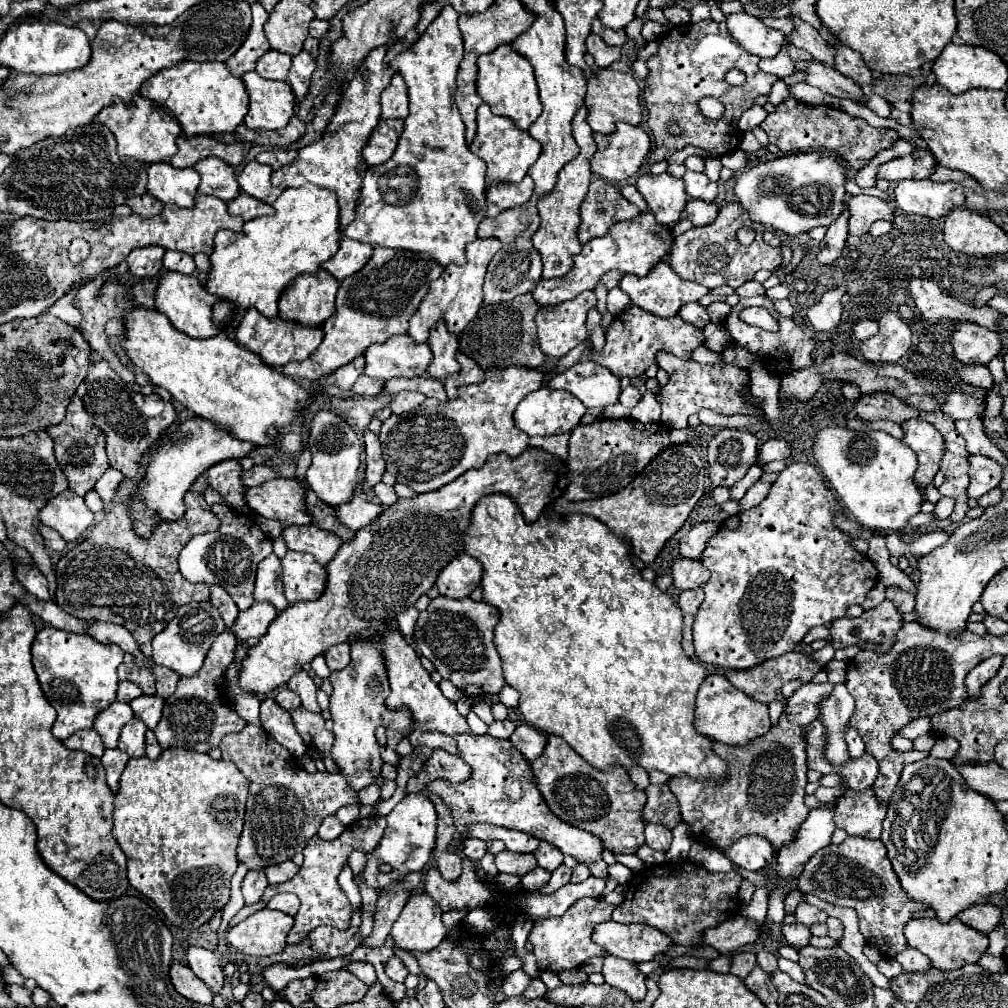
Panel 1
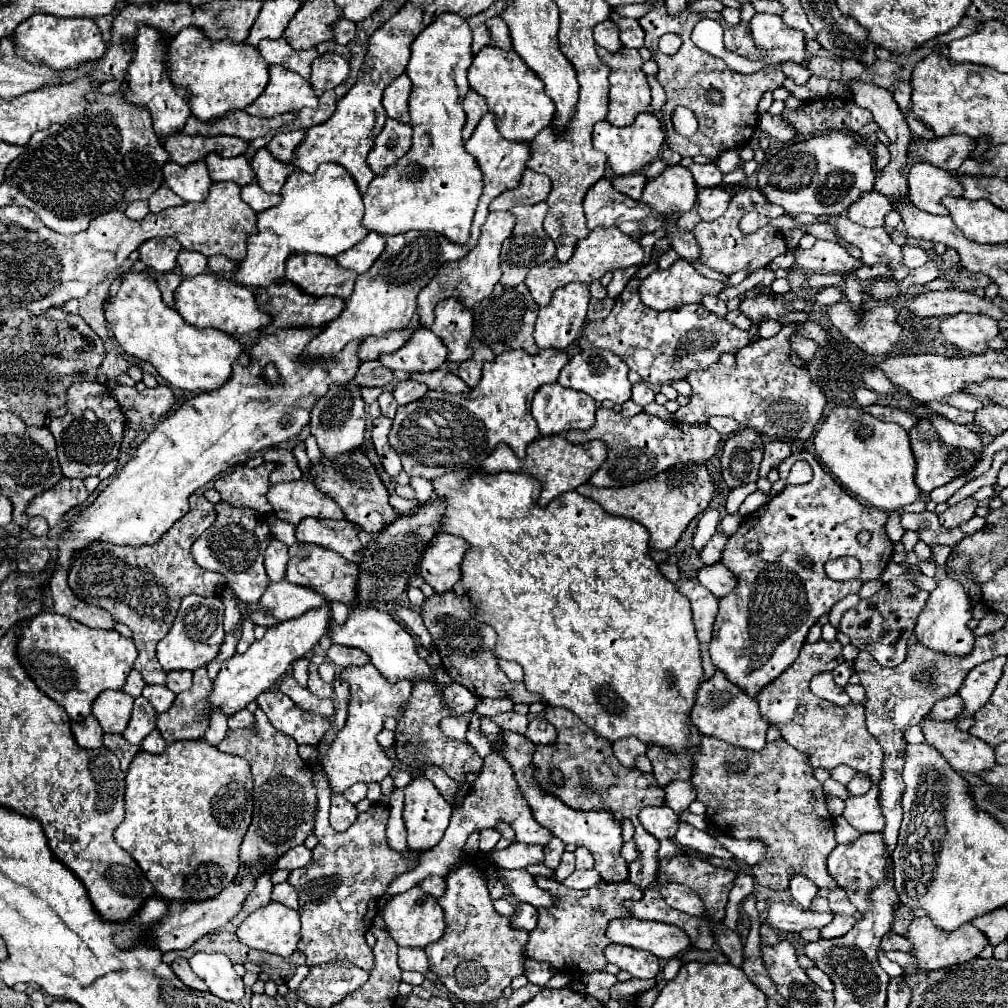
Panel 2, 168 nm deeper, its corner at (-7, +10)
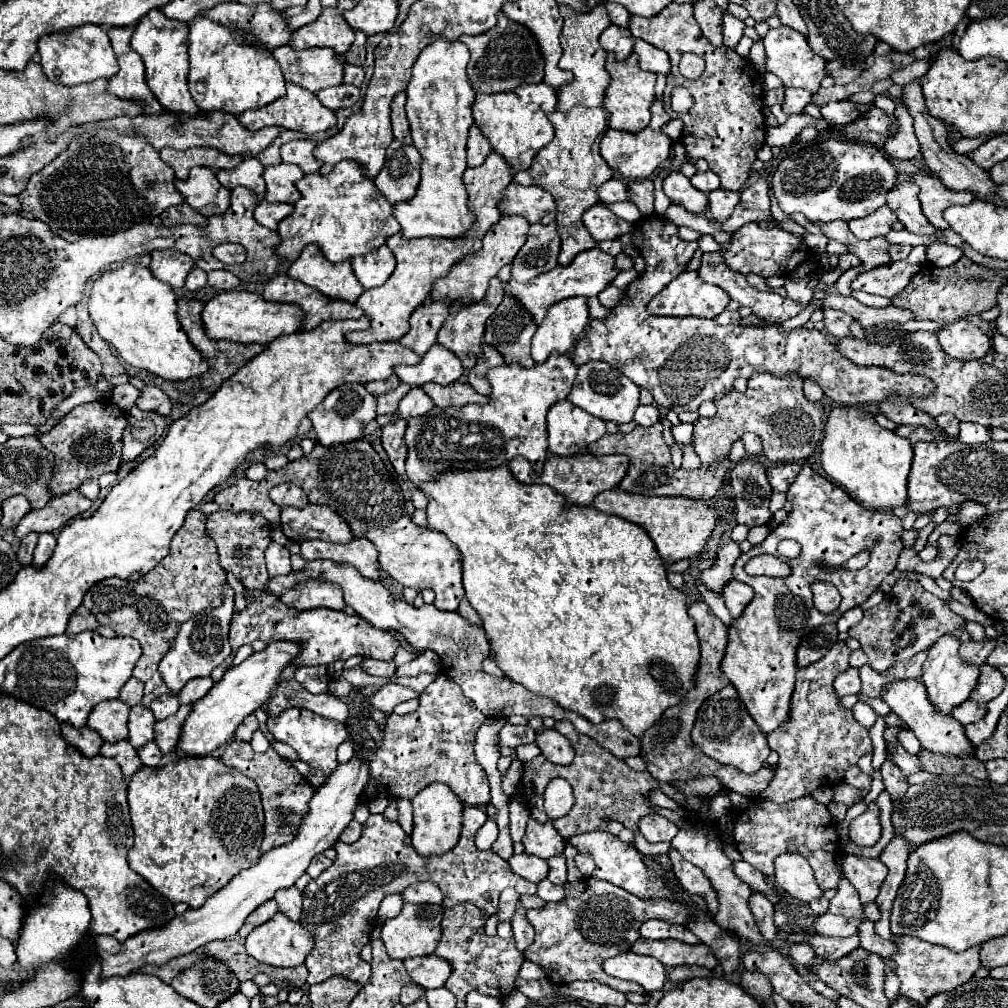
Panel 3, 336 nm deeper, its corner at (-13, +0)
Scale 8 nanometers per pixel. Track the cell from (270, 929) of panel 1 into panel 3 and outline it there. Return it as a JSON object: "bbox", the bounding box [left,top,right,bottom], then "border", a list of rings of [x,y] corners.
{"bbox":[245,913,313,967],"border":[[[277,913],[245,939],[245,949],[261,963],[273,967],[297,967],[311,953],[313,937],[301,923]]]}

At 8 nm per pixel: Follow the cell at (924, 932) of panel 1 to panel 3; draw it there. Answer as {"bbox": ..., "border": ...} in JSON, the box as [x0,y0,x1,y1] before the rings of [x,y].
{"bbox":[893,937,981,1005],"border":[[[901,937],[897,941],[899,953],[893,957],[897,969],[895,973],[901,979],[901,989],[899,993],[905,997],[911,997],[917,1005],[925,1005],[929,1001],[929,997],[943,993],[943,991],[953,991],[957,985],[969,981],[973,977],[973,973],[981,967],[981,959],[979,959],[979,947],[971,947],[963,953],[955,953],[947,947],[941,945],[933,945],[933,943],[925,943],[917,937]]]}

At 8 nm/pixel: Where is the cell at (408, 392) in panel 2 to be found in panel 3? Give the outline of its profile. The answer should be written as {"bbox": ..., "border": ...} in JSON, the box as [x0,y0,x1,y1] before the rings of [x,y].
{"bbox":[399,387,433,419],"border":[[[413,387],[399,403],[399,415],[403,419],[411,419],[417,415],[427,413],[433,407],[433,401],[427,397],[427,393],[421,387]]]}

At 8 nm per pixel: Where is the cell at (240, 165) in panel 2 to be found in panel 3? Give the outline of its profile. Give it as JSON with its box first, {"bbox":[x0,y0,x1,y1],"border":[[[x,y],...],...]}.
{"bbox":[217,157,265,197],"border":[[[247,157],[243,159],[235,169],[221,169],[217,171],[217,179],[223,187],[233,189],[237,185],[233,183],[241,183],[243,187],[251,189],[253,193],[257,193],[259,197],[265,193],[265,181],[263,181],[263,165],[255,159],[255,157]]]}

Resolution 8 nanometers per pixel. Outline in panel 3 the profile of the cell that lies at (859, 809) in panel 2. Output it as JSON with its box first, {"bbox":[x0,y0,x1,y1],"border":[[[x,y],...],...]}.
{"bbox":[849,801,881,847],"border":[[[873,801],[869,803],[867,811],[863,815],[859,815],[857,819],[851,821],[849,825],[849,839],[855,845],[861,847],[869,847],[875,845],[881,837],[881,823],[879,823],[879,805]]]}

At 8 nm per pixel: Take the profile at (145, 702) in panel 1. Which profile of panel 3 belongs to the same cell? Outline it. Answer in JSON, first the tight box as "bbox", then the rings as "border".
{"bbox":[151,695,179,719],"border":[[[161,695],[151,703],[151,711],[155,715],[155,719],[167,719],[171,717],[175,711],[179,709],[179,701],[177,695]]]}

